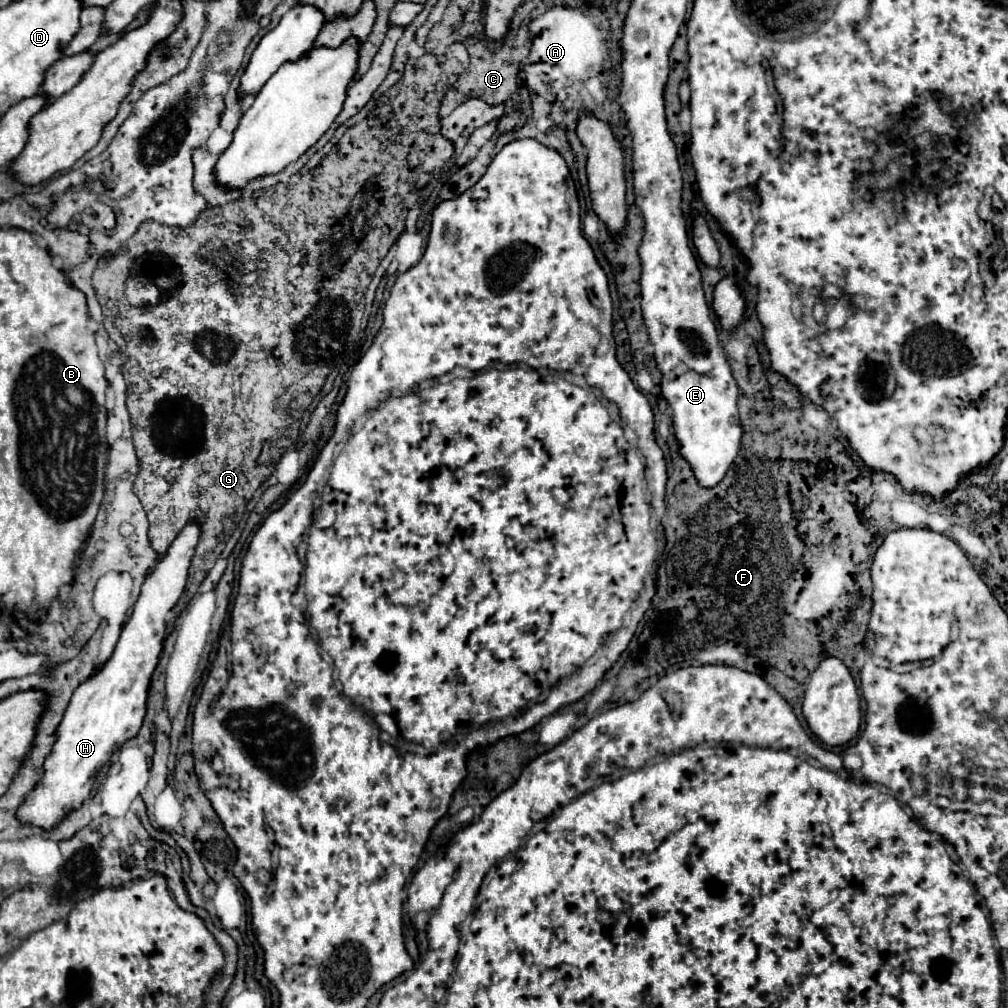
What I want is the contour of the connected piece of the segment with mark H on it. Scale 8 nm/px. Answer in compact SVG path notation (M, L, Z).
M189 523L175 537L165 557L157 561L155 571L147 575L133 615L123 627L111 659L73 693L63 721L55 731L53 749L43 763L43 777L27 793L27 797L23 797L23 803L17 809L17 817L21 823L41 827L45 831L59 825L59 821L63 821L67 813L73 813L75 809L79 809L79 805L85 803L97 779L97 773L111 759L113 751L139 733L145 717L145 701L151 675L159 663L159 655L163 649L167 629L165 617L183 593L199 533L201 527L197 523Z

